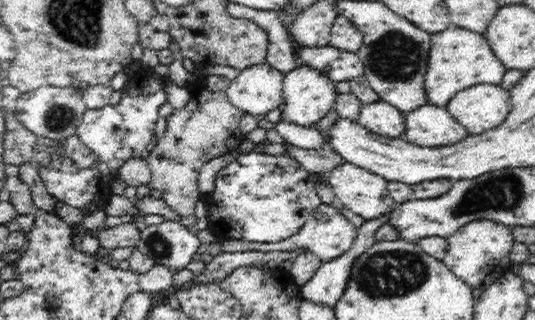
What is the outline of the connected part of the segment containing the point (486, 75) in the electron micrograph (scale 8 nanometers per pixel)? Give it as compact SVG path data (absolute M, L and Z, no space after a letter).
M452 26L432 34L430 39L431 50L424 85L431 105L445 107L457 92L476 84L501 84L508 68L497 59L484 33Z

